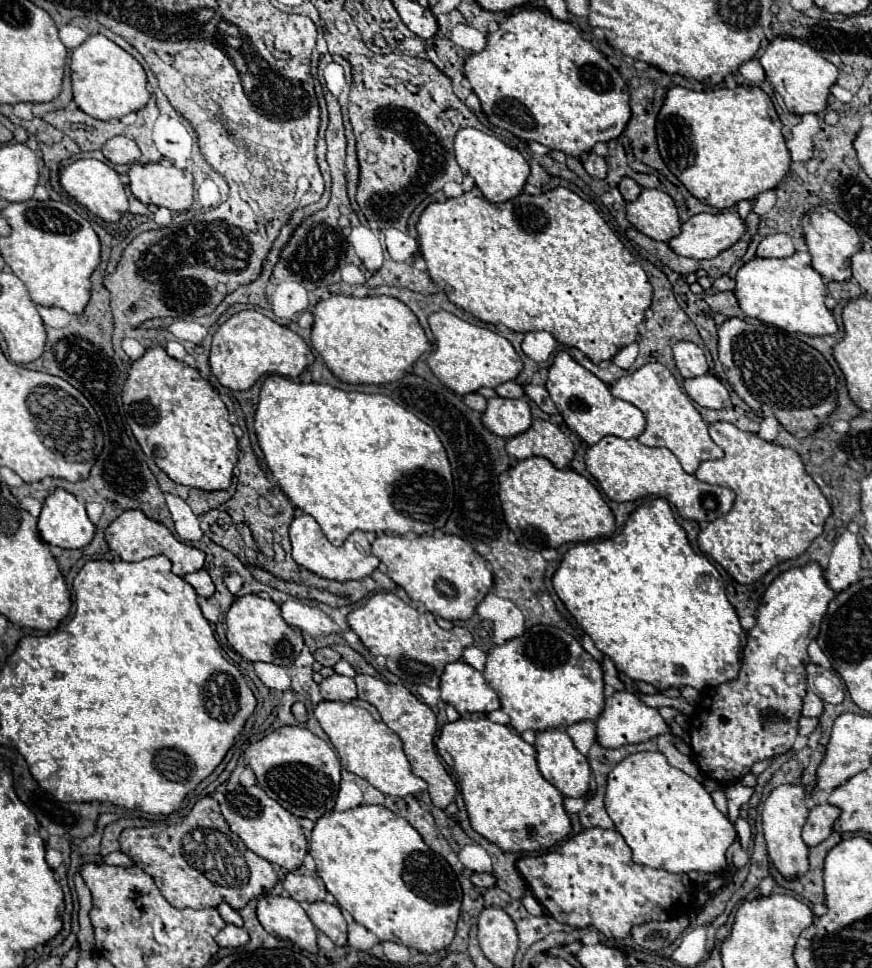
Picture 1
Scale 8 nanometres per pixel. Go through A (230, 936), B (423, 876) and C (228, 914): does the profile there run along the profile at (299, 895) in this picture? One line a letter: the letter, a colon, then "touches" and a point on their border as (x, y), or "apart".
A: apart
B: touches (323, 883)
C: apart

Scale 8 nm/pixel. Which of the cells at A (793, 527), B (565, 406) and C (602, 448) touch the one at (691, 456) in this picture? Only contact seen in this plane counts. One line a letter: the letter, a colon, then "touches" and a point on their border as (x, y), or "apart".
A: touches (716, 444)
B: touches (634, 406)
C: touches (670, 452)

